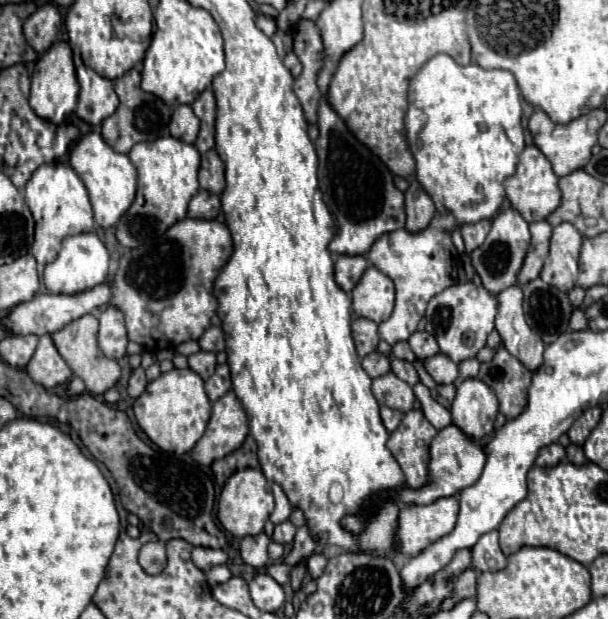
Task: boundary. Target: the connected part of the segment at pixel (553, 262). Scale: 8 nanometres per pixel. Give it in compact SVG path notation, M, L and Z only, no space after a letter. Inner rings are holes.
M571 223L553 227L549 255L545 259L541 279L559 291L571 291L579 273L579 247L581 233Z

